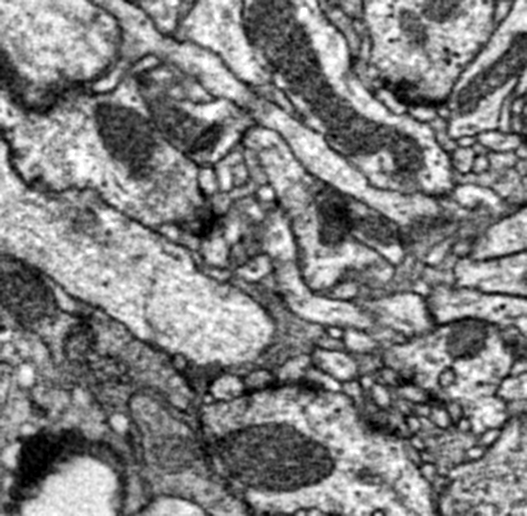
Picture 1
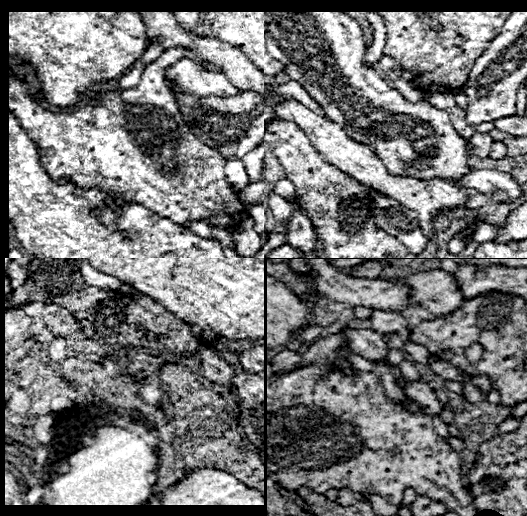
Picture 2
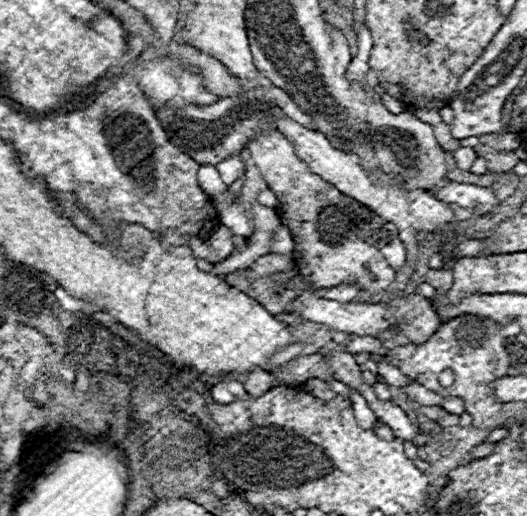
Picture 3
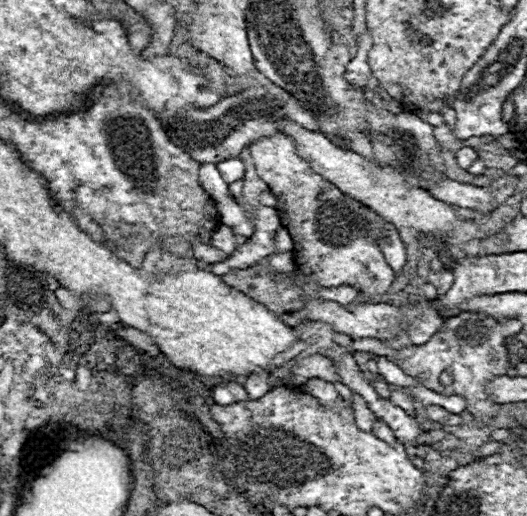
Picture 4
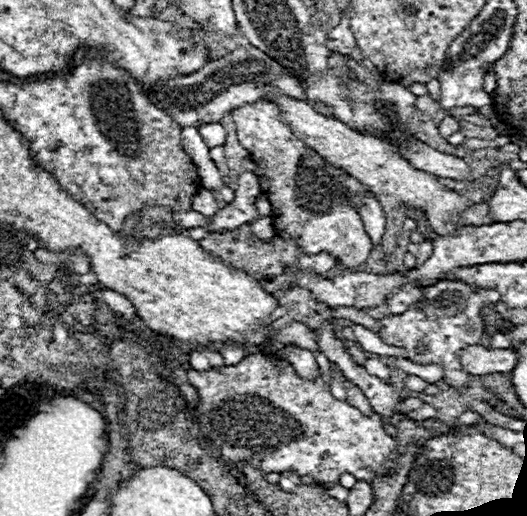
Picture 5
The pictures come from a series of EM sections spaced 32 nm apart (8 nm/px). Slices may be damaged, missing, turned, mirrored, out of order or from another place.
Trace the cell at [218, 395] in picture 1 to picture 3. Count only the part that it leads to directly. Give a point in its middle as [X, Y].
[226, 392]

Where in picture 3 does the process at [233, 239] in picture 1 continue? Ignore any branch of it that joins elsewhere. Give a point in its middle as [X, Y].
[238, 223]

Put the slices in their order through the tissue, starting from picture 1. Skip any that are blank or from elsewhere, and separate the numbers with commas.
1, 2, 3, 4, 5

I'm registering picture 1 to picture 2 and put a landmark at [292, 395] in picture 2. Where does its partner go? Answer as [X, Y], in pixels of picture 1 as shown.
[263, 414]

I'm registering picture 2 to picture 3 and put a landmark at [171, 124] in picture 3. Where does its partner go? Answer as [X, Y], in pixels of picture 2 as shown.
[197, 118]

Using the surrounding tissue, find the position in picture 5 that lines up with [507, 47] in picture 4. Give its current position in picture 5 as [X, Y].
[491, 18]

